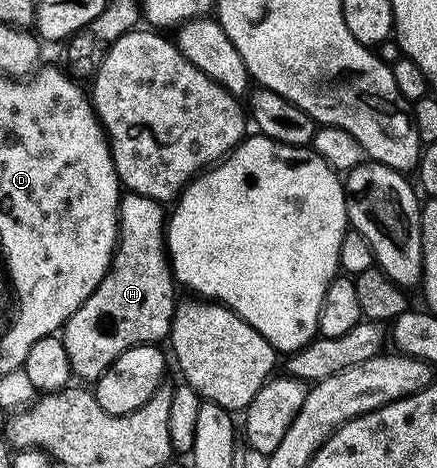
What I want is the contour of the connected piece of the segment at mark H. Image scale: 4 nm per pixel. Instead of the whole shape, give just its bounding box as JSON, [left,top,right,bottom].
[60,192,176,383]

